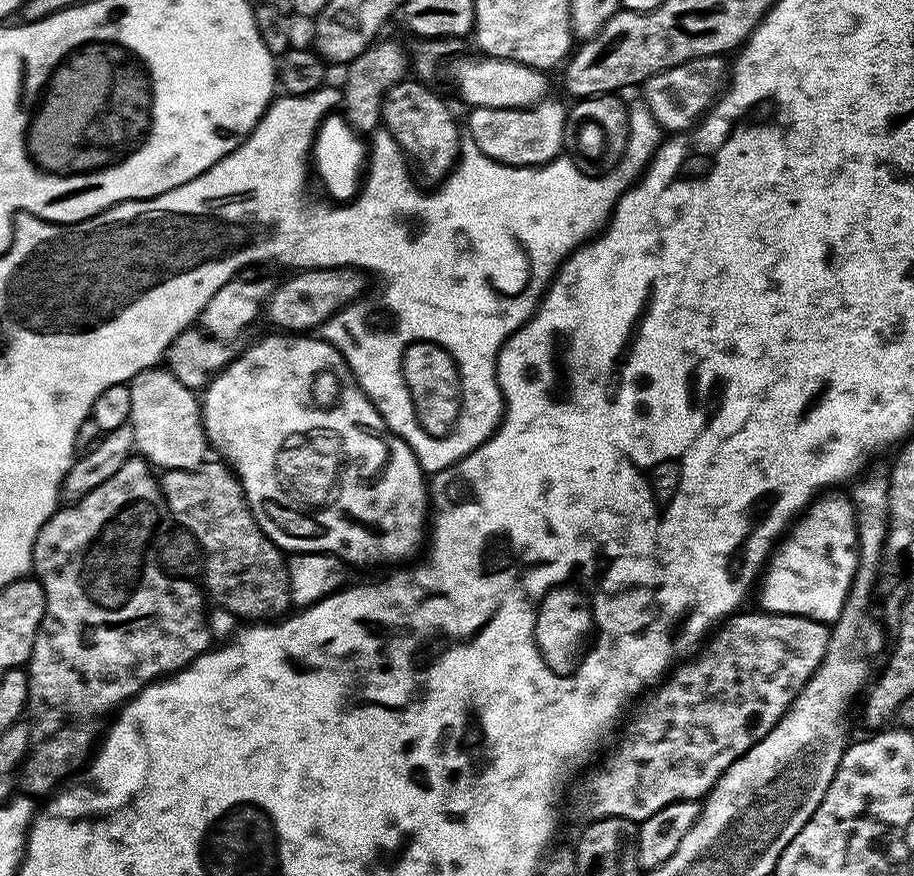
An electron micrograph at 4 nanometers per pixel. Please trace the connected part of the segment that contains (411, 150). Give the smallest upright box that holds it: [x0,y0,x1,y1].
[382,78,462,186]

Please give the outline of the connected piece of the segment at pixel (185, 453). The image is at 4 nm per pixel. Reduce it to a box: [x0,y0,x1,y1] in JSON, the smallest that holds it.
[128,366,210,470]

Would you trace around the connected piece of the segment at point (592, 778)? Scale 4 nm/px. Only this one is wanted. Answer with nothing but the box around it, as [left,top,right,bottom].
[572,611,830,822]

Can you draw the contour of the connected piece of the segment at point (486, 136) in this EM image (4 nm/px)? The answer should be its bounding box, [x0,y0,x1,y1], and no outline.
[466,98,568,168]

